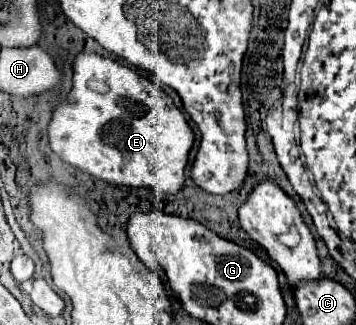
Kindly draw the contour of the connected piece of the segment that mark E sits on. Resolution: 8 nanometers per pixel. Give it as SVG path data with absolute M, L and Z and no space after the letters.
M85 51L75 55L71 91L67 93L65 101L57 105L49 121L51 149L63 161L107 183L151 187L163 193L177 193L183 187L187 155L193 139L195 135L187 125L183 113L161 87L157 87L149 79L141 79L133 69L113 59Z

